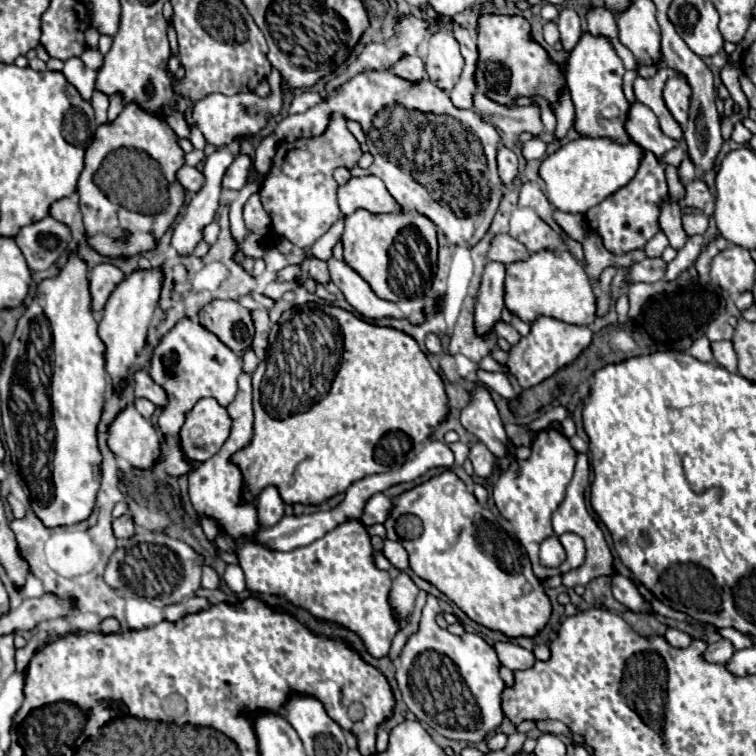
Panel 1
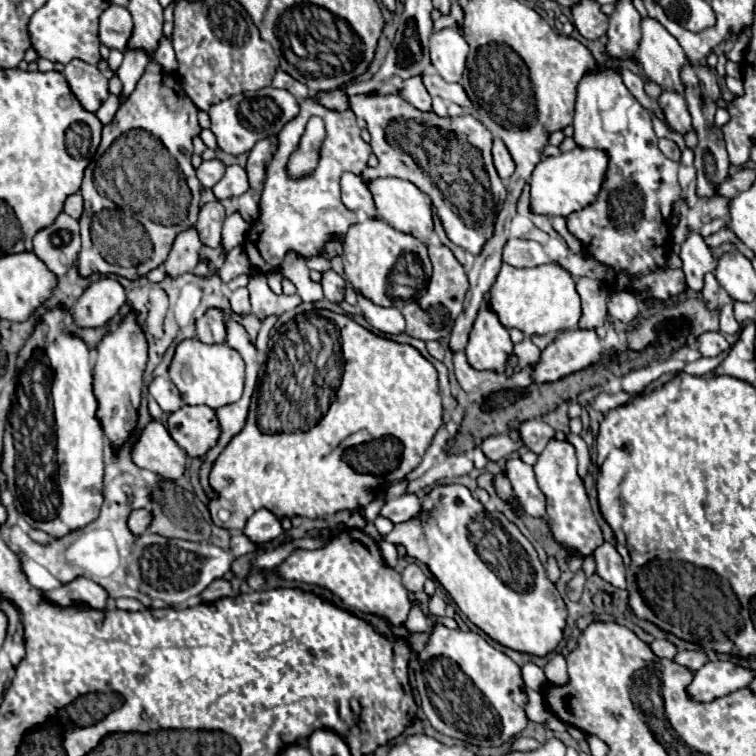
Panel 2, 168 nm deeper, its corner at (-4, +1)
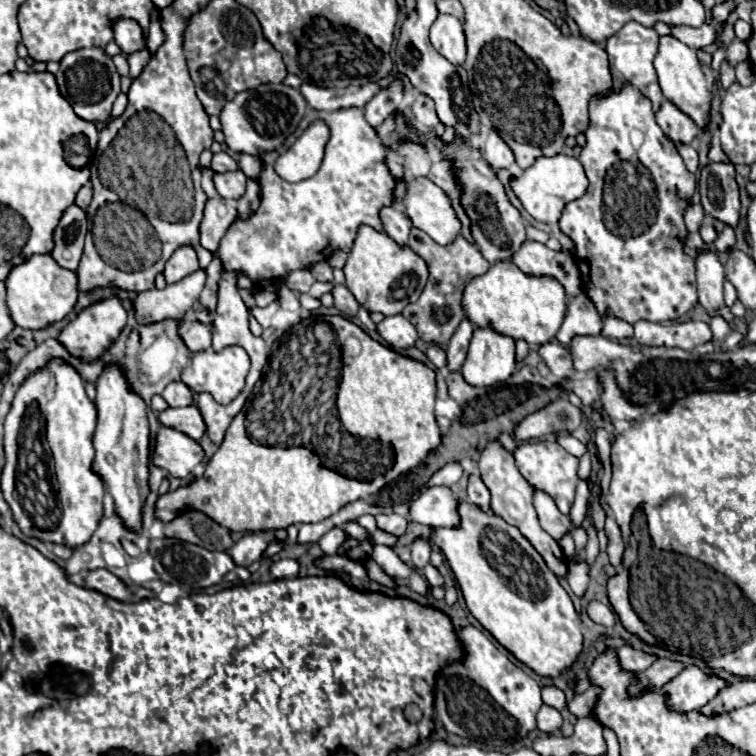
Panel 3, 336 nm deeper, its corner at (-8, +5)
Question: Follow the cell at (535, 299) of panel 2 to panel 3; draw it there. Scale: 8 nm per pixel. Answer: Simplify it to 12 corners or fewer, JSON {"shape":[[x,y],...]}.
{"shape":[[498,262],[462,294],[466,318],[542,346],[568,302],[554,278]]}

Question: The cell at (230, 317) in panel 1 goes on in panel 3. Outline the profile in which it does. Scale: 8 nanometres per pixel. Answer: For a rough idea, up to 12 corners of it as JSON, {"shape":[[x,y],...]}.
{"shape":[[194,318],[178,324],[178,336],[194,354],[210,348],[210,330]]}

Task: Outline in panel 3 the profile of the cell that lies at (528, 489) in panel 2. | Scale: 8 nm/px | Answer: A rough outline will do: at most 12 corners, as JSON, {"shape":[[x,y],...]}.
{"shape":[[534,492],[542,528],[558,542],[570,530],[554,500]]}

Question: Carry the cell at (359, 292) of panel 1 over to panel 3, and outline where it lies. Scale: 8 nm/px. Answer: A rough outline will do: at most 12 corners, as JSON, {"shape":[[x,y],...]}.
{"shape":[[388,316],[378,334],[394,348],[410,348],[416,328],[402,316]]}

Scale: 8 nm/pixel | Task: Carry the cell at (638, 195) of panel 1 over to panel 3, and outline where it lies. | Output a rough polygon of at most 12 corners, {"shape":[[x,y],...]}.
{"shape":[[632,84],[592,100],[560,230],[602,320],[684,318],[696,192]]}

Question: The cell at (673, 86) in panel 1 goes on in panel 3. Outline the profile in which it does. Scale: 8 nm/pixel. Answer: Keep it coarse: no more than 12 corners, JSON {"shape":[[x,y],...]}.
{"shape":[[668,100],[656,122],[674,144],[690,144],[698,126]]}

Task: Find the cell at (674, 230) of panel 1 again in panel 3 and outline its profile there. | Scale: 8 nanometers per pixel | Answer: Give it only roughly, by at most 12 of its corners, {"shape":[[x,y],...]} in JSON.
{"shape":[[716,252],[696,258],[698,300],[710,316],[732,324],[724,302],[724,266]]}

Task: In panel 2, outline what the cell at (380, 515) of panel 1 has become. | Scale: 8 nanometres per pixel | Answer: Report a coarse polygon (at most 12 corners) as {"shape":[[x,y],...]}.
{"shape":[[416,494],[390,498],[380,516],[398,524],[418,516]]}

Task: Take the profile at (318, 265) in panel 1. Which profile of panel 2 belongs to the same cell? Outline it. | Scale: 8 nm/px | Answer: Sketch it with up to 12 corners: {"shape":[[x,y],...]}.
{"shape":[[332,268],[322,272],[324,296],[344,300],[346,282]]}

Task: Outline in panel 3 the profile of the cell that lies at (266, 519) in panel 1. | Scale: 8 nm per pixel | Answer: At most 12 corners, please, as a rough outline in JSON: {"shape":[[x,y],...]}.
{"shape":[[244,534],[232,548],[236,566],[260,560],[272,536]]}

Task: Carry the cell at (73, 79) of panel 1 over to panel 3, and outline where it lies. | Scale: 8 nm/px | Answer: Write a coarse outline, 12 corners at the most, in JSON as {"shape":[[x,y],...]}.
{"shape":[[104,48],[60,60],[56,82],[76,116],[110,120],[120,74]]}

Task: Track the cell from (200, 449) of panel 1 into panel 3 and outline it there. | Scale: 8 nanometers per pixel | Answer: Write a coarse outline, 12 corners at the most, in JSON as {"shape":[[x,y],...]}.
{"shape":[[196,406],[168,408],[158,420],[200,440],[206,424]]}

